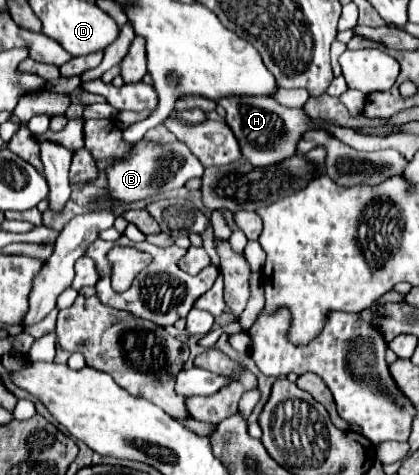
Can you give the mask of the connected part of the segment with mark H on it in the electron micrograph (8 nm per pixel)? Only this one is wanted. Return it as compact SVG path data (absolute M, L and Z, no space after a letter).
M247 97L245 99L221 99L217 101L227 111L227 123L239 139L243 157L255 167L279 163L295 155L295 145L299 137L309 129L319 129L327 121L317 121L305 115L303 109L289 109L279 105L271 97Z

